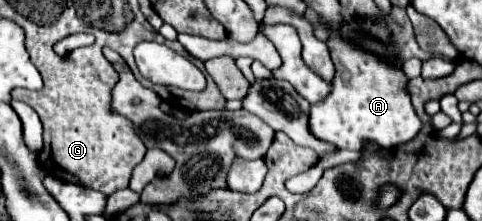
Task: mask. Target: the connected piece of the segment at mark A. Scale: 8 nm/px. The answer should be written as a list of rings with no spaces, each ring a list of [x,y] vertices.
[[[331,34],[327,46],[335,64],[335,78],[331,82],[331,92],[311,106],[309,132],[317,140],[347,150],[361,150],[363,142],[377,142],[383,148],[393,148],[413,140],[421,130],[421,120],[405,90],[405,74],[387,60],[353,46],[337,34]]]

